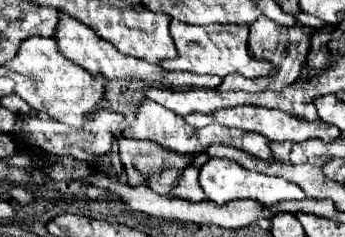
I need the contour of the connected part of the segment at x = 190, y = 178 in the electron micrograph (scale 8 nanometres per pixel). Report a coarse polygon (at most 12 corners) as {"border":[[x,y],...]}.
{"border":[[205,153],[193,157],[171,195],[187,201],[205,201],[197,181],[207,163]]}

